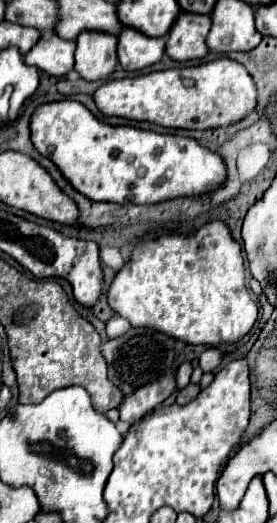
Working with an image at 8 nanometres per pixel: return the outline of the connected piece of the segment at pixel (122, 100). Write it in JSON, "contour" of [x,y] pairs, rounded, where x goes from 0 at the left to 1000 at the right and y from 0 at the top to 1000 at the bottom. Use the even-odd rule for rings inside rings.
{"contour":[[[780,111],[722,126],[606,130],[440,153],[383,153],[347,176],[339,195],[383,222],[527,229],[599,245],[751,249],[874,229],[924,203],[924,168],[888,130],[830,111]]]}

